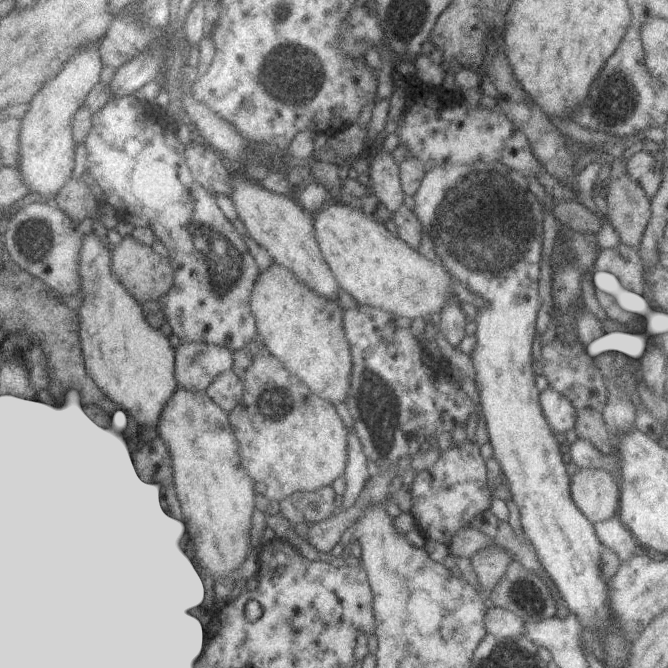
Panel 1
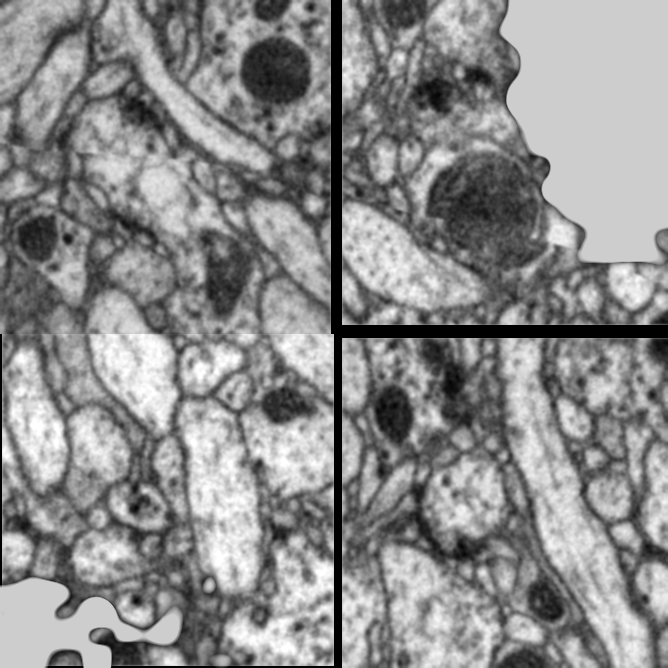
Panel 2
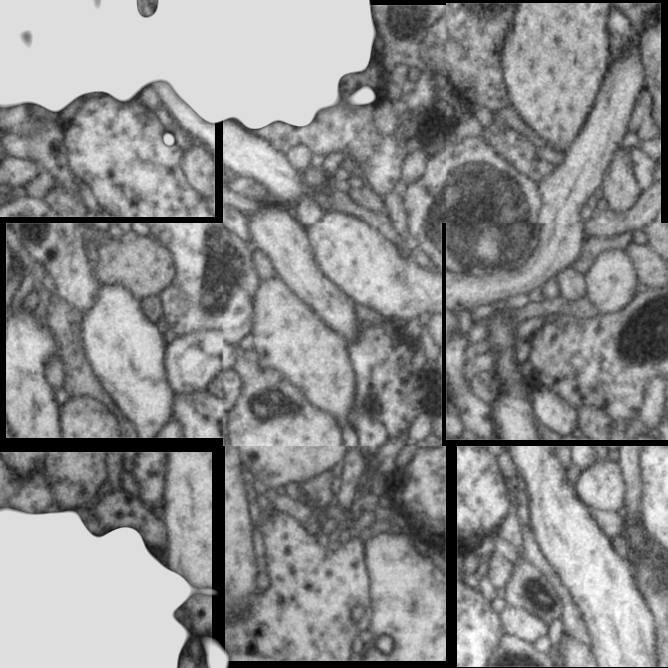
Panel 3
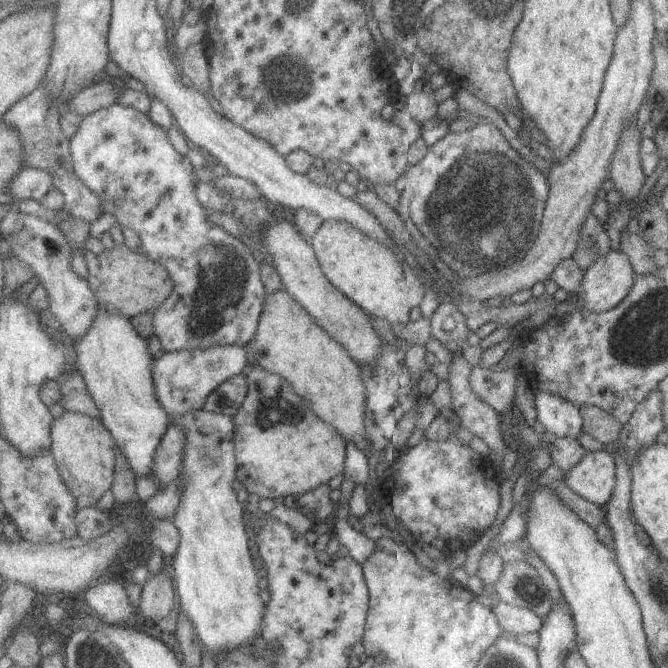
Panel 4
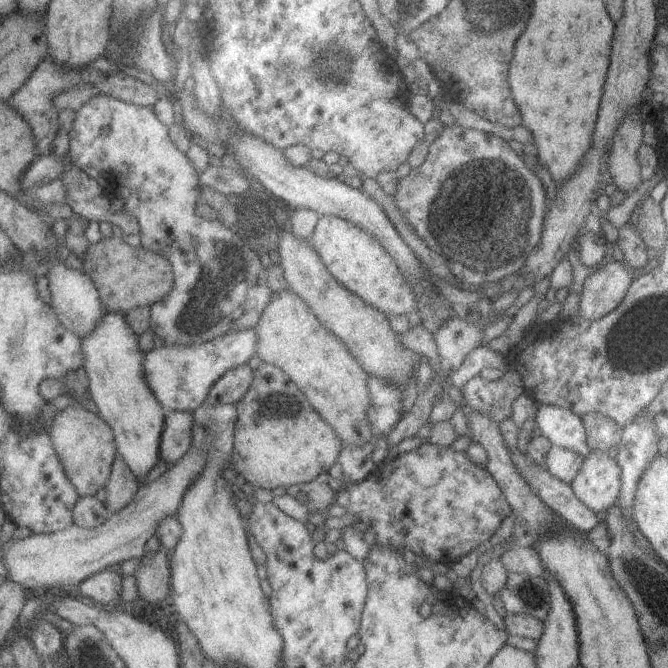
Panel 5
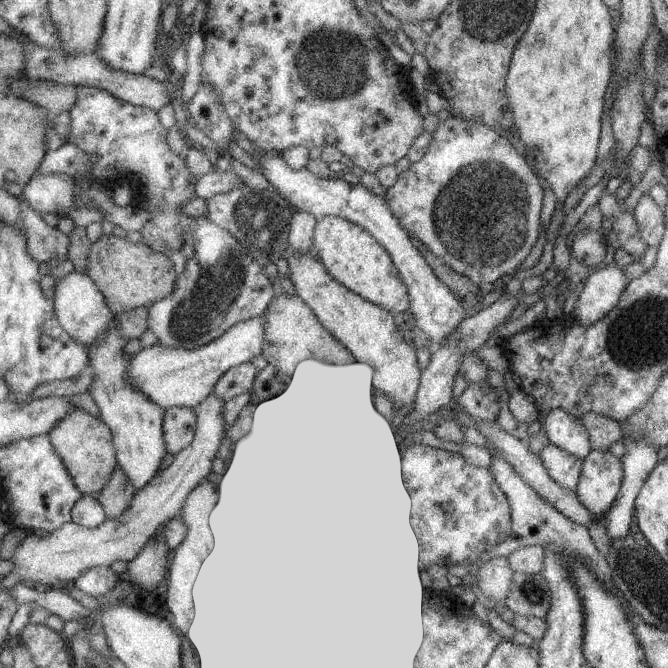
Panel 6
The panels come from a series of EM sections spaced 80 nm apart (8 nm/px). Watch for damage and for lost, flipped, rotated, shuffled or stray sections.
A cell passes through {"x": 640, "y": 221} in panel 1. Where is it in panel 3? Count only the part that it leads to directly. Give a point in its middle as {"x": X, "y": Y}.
{"x": 621, "y": 191}

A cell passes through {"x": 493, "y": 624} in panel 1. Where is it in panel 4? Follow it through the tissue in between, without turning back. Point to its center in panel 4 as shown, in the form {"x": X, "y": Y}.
{"x": 513, "y": 620}

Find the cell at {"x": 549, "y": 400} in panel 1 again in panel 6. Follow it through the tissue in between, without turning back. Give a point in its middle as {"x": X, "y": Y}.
{"x": 564, "y": 430}

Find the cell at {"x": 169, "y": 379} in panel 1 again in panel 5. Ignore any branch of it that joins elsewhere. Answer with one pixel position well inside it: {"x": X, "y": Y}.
{"x": 115, "y": 364}

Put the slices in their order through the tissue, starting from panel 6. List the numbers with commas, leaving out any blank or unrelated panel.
6, 5, 4, 3, 2, 1

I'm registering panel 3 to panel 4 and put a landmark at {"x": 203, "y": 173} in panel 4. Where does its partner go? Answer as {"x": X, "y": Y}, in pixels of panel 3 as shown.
{"x": 195, "y": 159}

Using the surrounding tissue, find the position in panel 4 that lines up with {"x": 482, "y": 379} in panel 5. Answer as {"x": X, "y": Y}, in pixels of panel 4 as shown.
{"x": 482, "y": 372}

